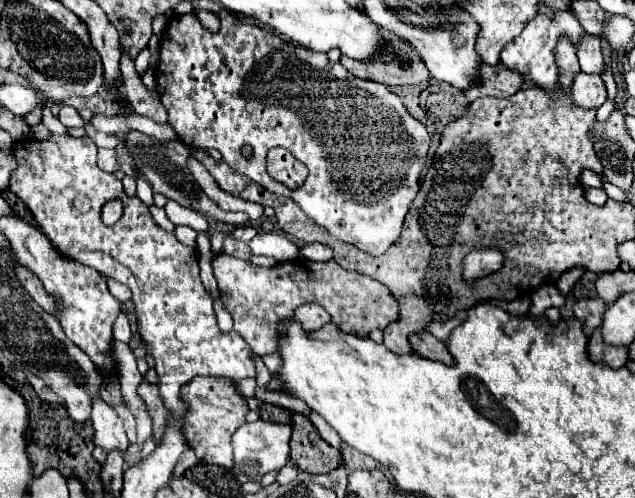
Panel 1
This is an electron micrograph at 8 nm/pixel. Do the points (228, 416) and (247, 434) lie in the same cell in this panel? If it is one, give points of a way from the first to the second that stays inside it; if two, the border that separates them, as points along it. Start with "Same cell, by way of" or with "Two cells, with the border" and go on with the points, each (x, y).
Two cells, with the border (232, 469), (235, 465), (232, 437), (234, 436), (234, 433), (243, 424), (246, 424), (247, 422)

